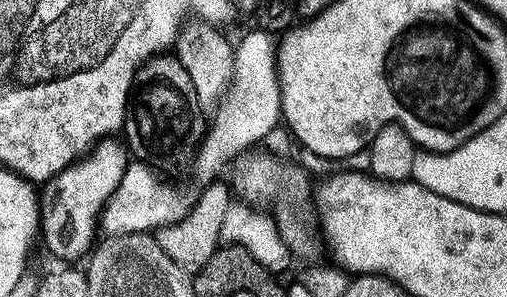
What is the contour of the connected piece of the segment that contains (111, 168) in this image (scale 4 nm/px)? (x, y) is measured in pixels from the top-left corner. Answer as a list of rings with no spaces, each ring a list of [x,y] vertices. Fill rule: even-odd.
[[[116,138],[101,140],[87,156],[46,181],[39,193],[39,235],[42,237],[42,244],[44,240],[45,246],[58,259],[64,260],[60,262],[83,261],[93,247],[92,239],[98,235],[98,221],[101,219],[104,205],[122,182],[124,171],[130,163],[127,147],[118,141]]]

